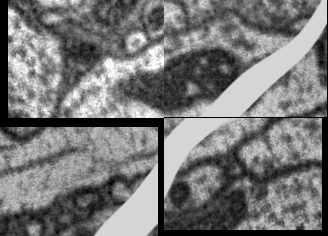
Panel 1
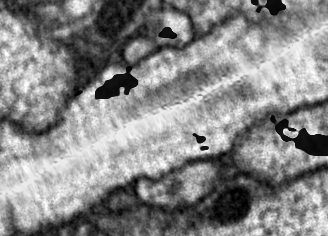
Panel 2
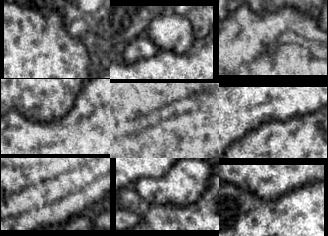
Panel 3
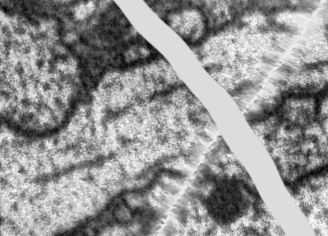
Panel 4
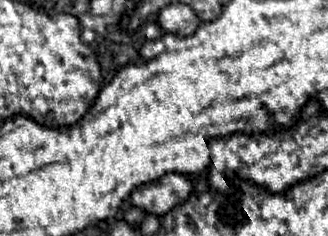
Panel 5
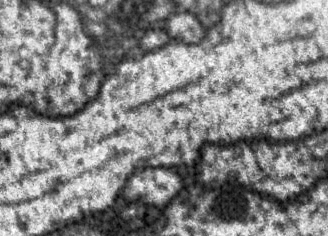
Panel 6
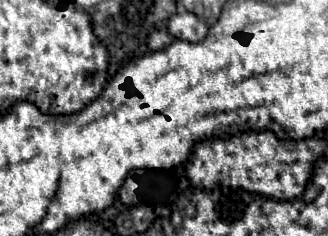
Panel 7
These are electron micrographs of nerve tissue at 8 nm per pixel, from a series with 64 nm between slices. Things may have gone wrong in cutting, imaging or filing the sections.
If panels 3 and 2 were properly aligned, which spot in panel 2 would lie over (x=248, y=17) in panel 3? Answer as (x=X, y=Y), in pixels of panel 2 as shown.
(x=245, y=24)

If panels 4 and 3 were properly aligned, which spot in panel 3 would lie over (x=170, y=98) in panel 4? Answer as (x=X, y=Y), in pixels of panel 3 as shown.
(x=180, y=91)

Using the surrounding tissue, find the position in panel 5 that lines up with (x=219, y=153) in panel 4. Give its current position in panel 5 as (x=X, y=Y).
(x=223, y=144)

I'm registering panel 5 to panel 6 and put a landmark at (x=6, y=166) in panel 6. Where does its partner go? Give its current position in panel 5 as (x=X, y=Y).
(x=10, y=174)

